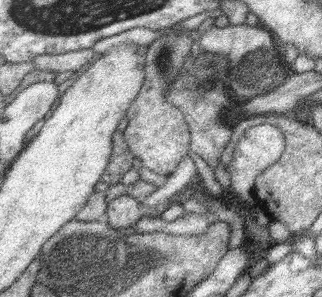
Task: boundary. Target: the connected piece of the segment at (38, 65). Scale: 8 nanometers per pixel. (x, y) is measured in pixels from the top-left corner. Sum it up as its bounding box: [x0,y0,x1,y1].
[31,48,95,72]

